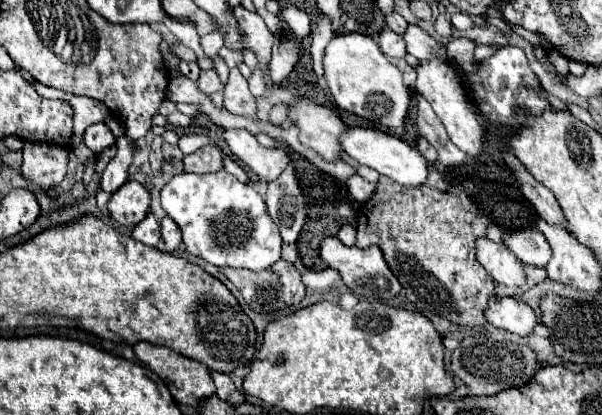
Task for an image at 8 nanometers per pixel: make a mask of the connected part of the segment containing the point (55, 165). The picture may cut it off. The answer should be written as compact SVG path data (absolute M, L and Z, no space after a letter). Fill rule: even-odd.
M26 142L22 149L22 174L34 180L40 188L48 190L58 184L66 174L68 150L52 144L32 144Z

